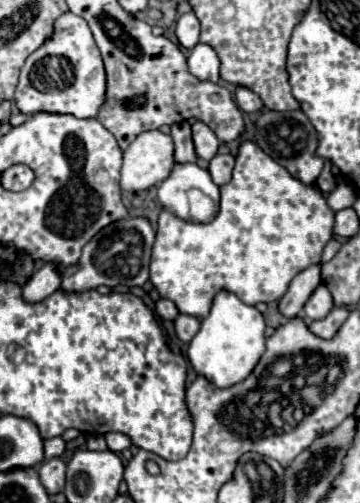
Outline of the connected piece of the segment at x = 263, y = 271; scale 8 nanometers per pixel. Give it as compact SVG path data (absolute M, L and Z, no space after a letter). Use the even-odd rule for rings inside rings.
M244 141L240 145L232 181L220 189L220 195L220 211L210 223L186 223L174 213L162 211L150 259L150 281L158 293L164 299L174 301L180 313L194 315L198 319L208 317L212 299L222 289L234 293L246 305L278 301L294 275L314 263L320 263L322 249L332 237L334 227L334 211L328 207L320 189L306 187L294 179L252 141Z

